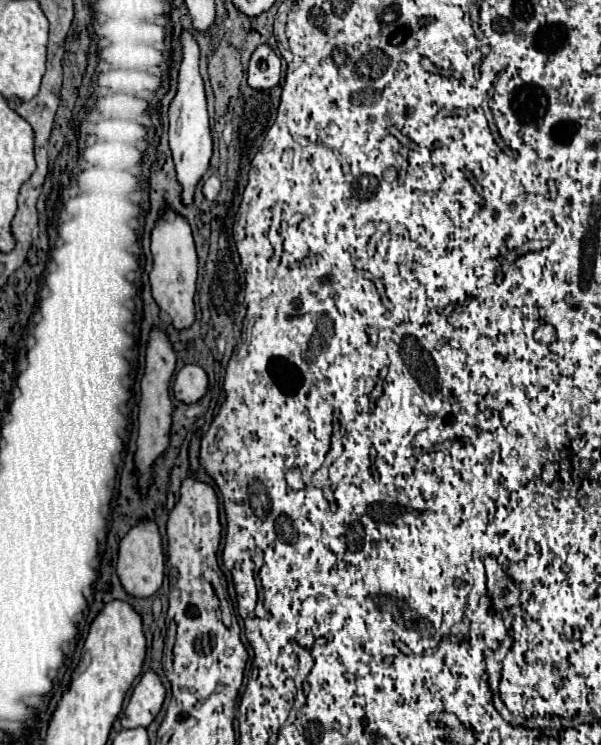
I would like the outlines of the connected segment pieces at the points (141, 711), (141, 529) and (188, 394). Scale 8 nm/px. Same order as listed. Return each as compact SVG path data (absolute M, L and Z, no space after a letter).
M152 670L142 674L140 682L132 690L132 696L124 710L124 716L120 718L122 728L150 726L154 722L154 718L158 716L164 698L166 698L166 688L160 682L158 674Z
M140 522L126 534L126 538L120 542L116 572L124 592L134 598L148 598L158 592L164 580L164 552L160 532L154 522Z
M186 364L174 380L174 396L184 404L198 402L208 392L208 376L200 366Z

